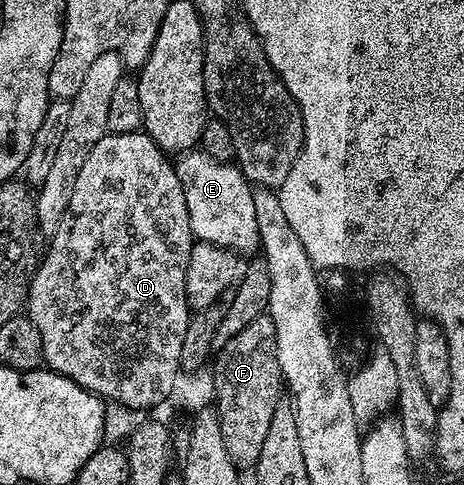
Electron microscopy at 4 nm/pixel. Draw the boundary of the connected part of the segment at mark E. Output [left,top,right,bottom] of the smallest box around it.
[176,150,259,253]

